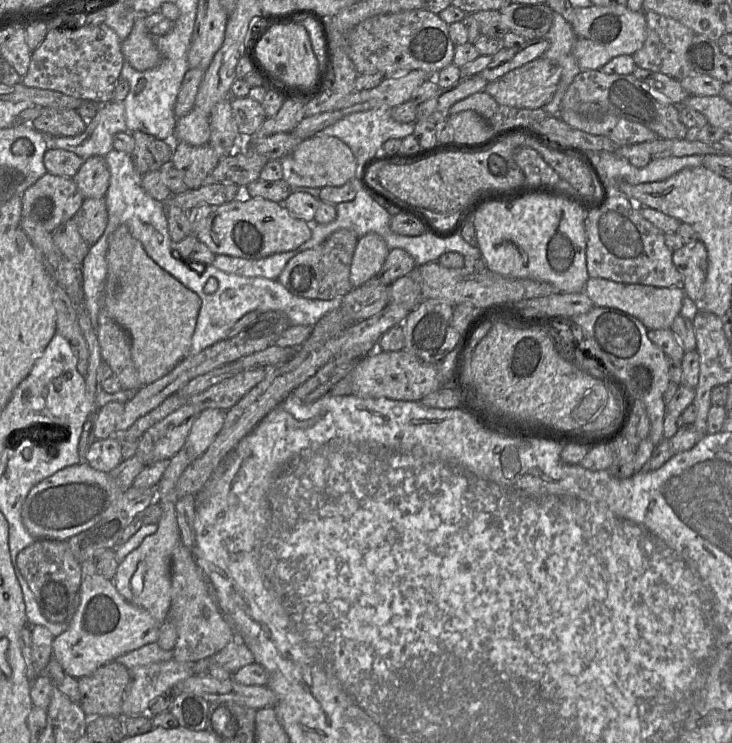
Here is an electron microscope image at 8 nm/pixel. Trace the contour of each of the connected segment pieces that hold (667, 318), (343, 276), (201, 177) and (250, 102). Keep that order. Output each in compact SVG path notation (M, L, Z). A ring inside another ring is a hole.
M589 278L584 292L595 307L614 308L628 313L637 318L648 330L669 329L675 317L680 314L685 297L683 289L676 287L660 288L619 283L603 278Z
M348 229L334 231L320 245L297 253L286 264L278 281L291 293L309 299L330 300L343 296L354 287L350 282L350 268L357 245L357 235Z
M178 142L172 156L172 164L182 173L188 190L198 189L208 183L219 160L208 143L192 146L185 142Z
M249 96L244 98L233 97L231 109L238 128L239 138L252 136L266 119L262 104Z

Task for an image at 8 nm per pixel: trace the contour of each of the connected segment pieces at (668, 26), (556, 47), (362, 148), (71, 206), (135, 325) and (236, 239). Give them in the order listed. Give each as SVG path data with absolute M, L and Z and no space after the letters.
M653 11L645 12L647 37L642 48L631 55L636 66L668 75L677 80L691 75L689 47L696 34L677 20Z
M554 11L552 25L545 38L549 42L549 47L541 57L545 57L560 66L561 77L554 96L541 108L545 110L547 117L559 118L559 105L568 87L581 71L573 54L575 34L571 24Z
M377 109L349 114L334 125L325 128L322 133L341 139L350 147L356 158L356 178L361 179L364 185L367 169L383 155L383 144L390 138L402 140L414 134L414 123L397 122L391 116L391 109Z
M49 173L28 187L21 196L22 217L20 227L41 228L52 233L58 226L75 217L84 198L73 178L55 176Z
M118 226L108 238L107 275L102 294L102 308L124 328L131 338L131 356L142 385L167 375L189 355L192 336L201 308L200 297L158 266L135 239L127 226Z
M264 198L236 200L213 206L196 237L216 255L258 260L276 253L297 250L311 238L308 222L290 214L284 202Z

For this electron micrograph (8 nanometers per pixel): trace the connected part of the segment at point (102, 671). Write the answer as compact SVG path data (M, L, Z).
M113 660L77 680L78 704L88 718L121 716L123 695L131 681L130 669Z

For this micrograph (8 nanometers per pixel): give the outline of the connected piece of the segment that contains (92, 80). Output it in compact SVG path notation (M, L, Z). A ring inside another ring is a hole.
M105 23L68 29L50 29L41 45L31 53L28 71L21 83L27 87L57 91L74 98L108 103L113 100L115 85L122 71L124 56L121 45L117 33Z

